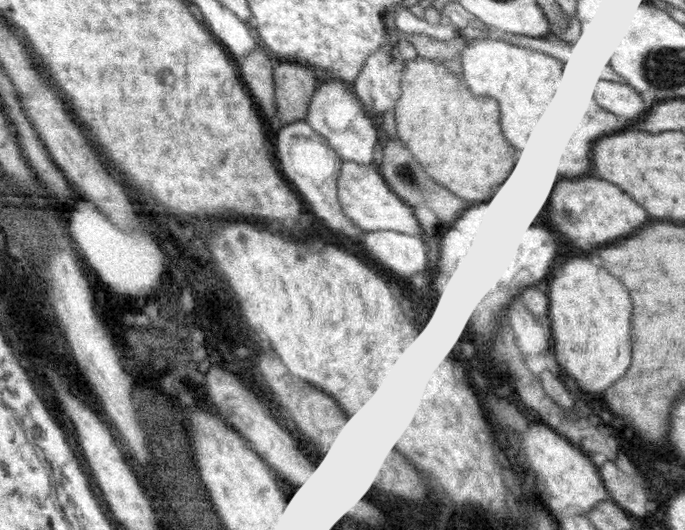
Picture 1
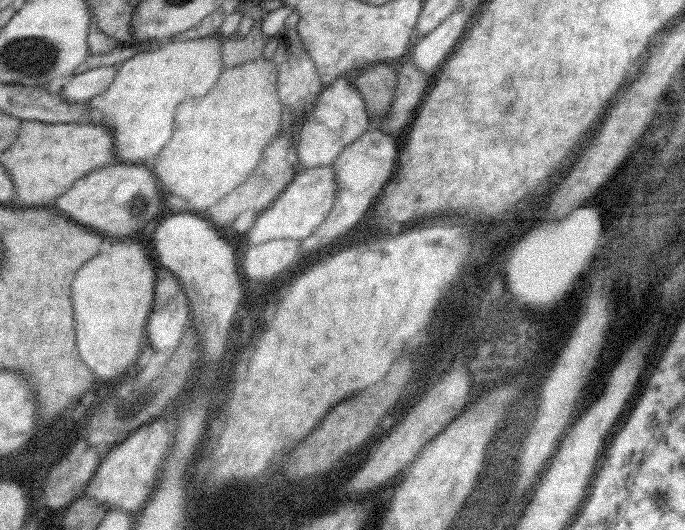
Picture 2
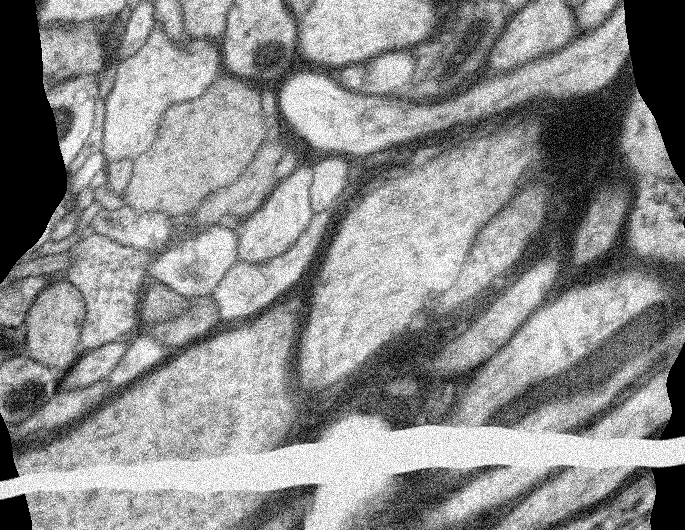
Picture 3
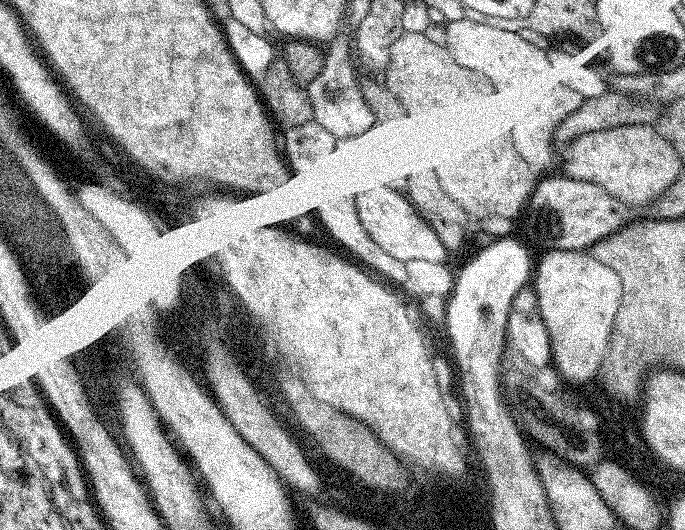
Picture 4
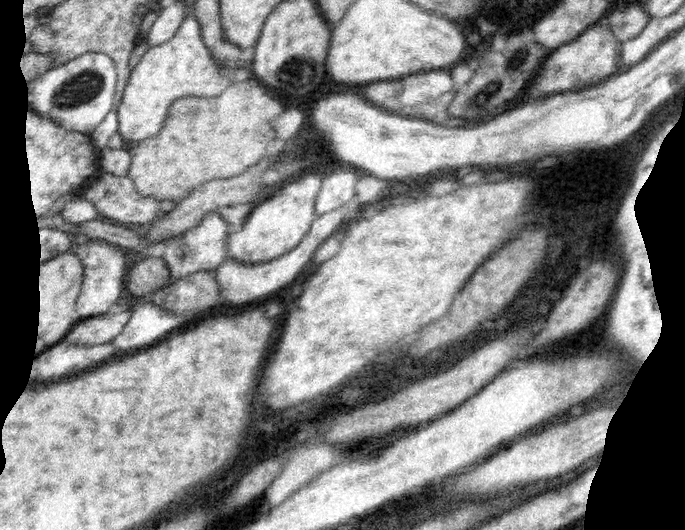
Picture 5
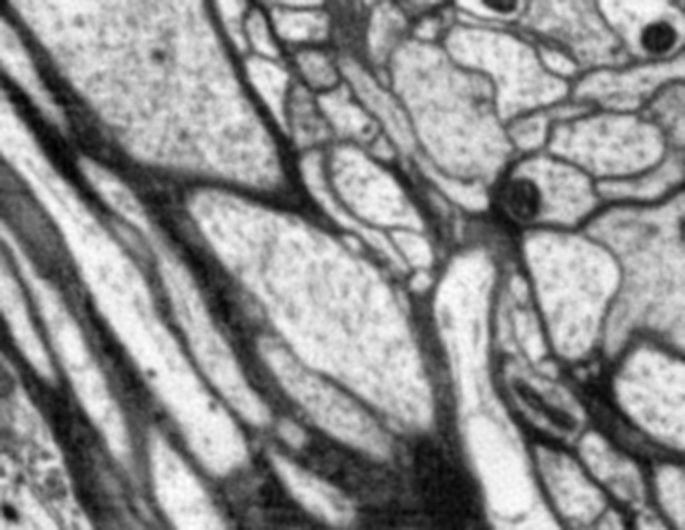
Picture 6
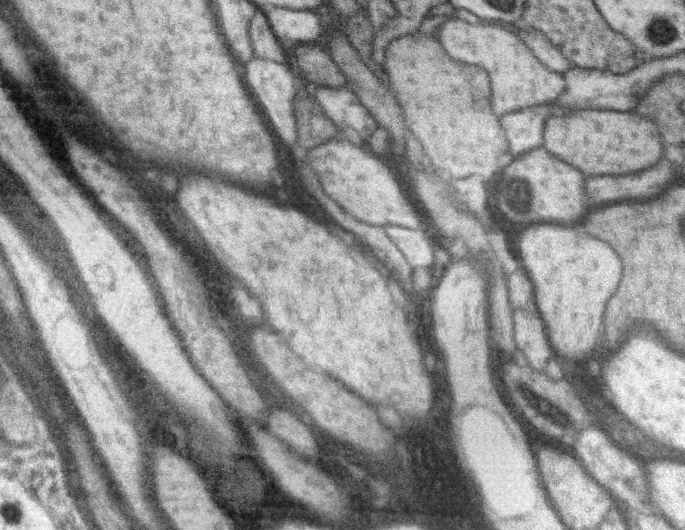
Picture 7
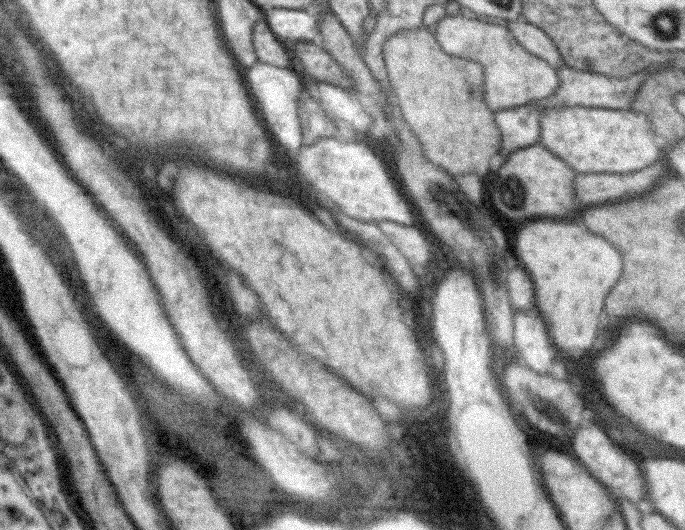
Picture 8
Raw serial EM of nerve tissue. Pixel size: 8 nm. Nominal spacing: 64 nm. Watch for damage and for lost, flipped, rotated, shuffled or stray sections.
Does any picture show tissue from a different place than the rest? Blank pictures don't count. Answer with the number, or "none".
none

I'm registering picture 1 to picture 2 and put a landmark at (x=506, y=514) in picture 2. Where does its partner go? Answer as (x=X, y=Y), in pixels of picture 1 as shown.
(x=168, y=508)

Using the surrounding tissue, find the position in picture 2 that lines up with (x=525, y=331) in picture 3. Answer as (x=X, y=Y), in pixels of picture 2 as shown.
(x=439, y=442)

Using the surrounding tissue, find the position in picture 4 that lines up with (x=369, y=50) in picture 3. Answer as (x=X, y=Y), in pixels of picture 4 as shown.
(x=549, y=318)

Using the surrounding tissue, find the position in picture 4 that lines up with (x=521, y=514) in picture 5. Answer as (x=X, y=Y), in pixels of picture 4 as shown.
(x=115, y=473)

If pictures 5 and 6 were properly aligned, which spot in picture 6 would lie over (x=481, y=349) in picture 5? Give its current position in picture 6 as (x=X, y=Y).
(x=271, y=411)

